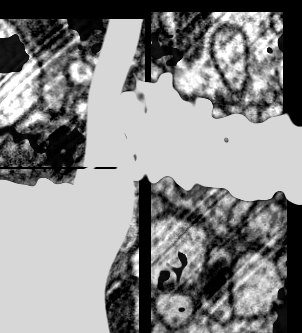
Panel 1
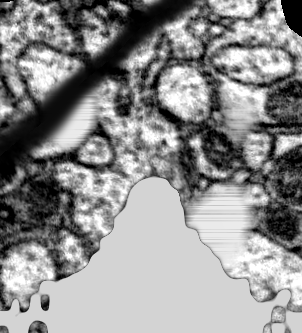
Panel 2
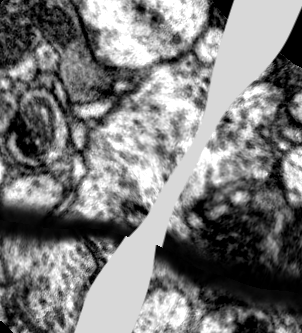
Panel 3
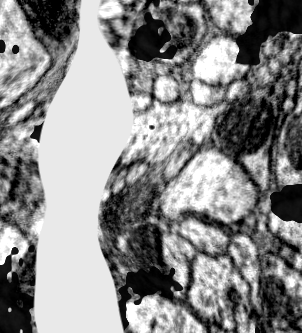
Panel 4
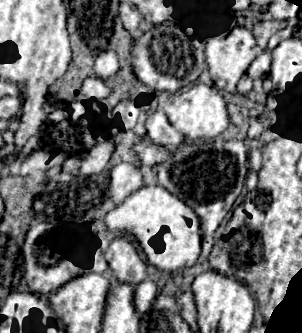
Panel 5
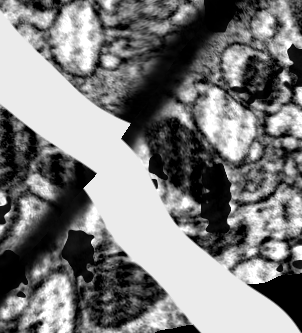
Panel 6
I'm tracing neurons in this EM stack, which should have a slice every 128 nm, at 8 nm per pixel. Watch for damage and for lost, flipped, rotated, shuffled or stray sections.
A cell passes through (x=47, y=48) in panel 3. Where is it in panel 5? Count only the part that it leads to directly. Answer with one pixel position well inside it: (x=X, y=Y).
(x=132, y=16)

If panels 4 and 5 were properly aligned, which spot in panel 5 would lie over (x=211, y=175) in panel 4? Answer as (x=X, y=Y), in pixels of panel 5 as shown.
(x=155, y=219)

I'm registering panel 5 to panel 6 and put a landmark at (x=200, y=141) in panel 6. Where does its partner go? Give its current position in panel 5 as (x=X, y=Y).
(x=200, y=145)

